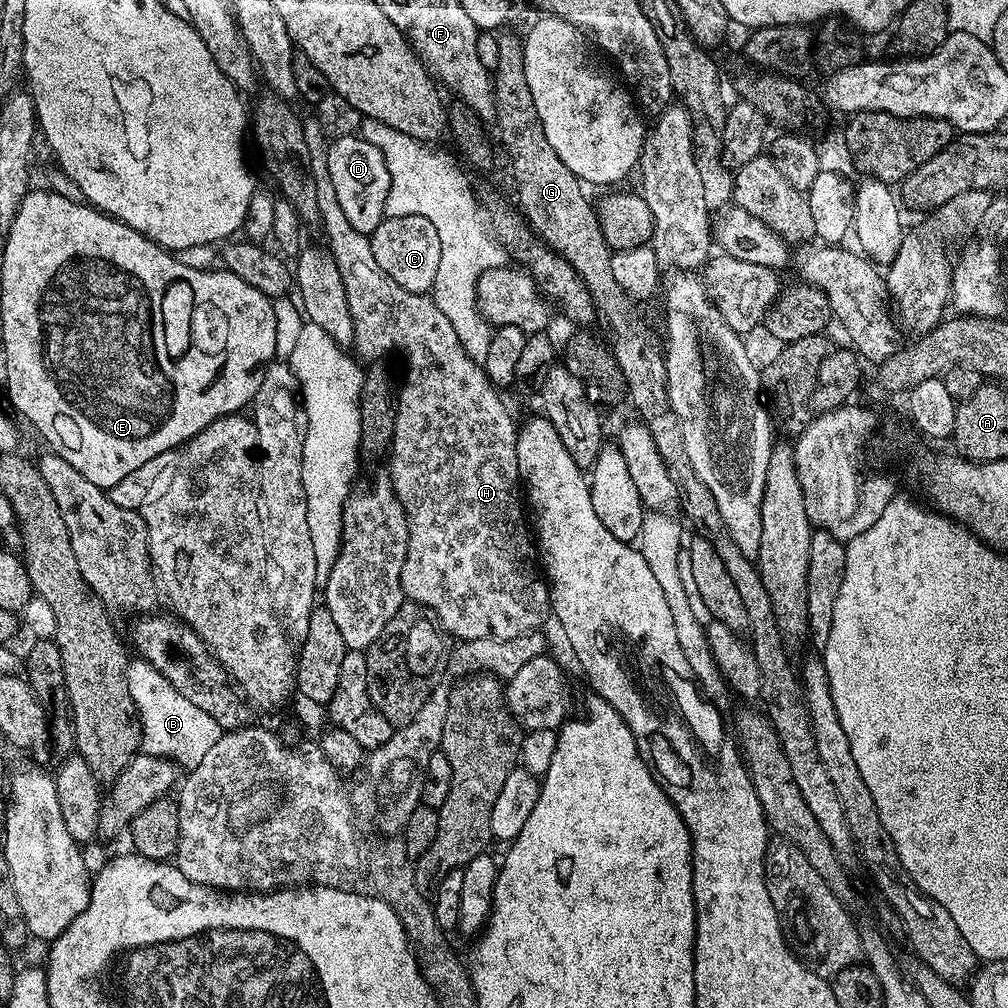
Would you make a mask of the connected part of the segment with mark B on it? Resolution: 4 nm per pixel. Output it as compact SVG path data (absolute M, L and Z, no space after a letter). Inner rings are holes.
M142 658L131 659L127 666L127 682L130 696L139 712L140 725L143 728L141 753L148 756L165 756L179 767L190 770L202 762L203 755L217 742L224 731L216 720L187 701L168 679L162 677Z

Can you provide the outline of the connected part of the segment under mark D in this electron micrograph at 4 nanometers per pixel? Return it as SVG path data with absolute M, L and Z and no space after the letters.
M359 134L337 136L328 146L328 169L346 219L354 225L354 230L371 234L386 218L384 207L390 194L390 170L386 170L382 150L366 142Z

